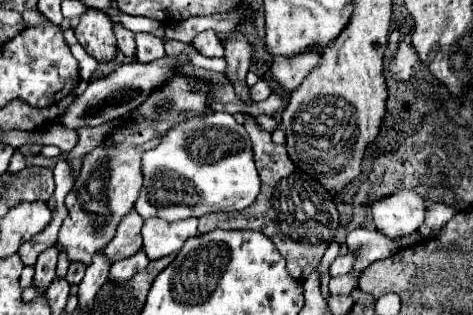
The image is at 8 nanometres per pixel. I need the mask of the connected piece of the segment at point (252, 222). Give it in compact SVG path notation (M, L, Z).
M244 116L244 128L250 134L252 150L254 150L254 162L258 168L258 174L262 178L262 190L252 206L248 210L236 212L236 214L206 214L198 220L198 232L206 234L210 230L222 228L222 230L236 230L236 228L250 228L260 230L264 236L268 236L278 252L288 262L288 272L296 280L306 280L318 266L320 258L324 256L330 242L334 242L334 232L338 228L338 210L324 186L320 186L314 178L304 172L300 172L292 160L286 154L284 146L278 146L272 142L270 134L264 132L252 116Z

